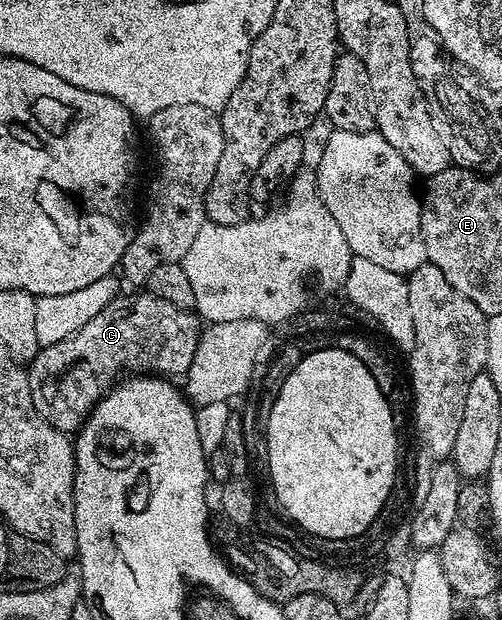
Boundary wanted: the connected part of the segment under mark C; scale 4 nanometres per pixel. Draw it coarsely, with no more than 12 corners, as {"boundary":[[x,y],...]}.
{"boundary":[[123,293],[29,363],[32,404],[77,431],[127,372],[182,376],[203,319]]}

